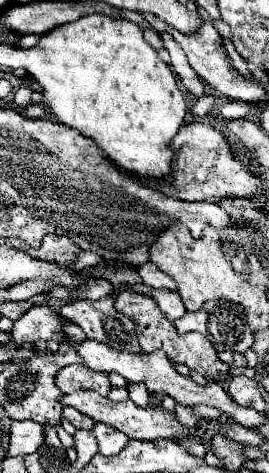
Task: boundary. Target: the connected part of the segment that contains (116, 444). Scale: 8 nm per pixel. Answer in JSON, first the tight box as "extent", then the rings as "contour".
{"extent":[92,423,130,455],"contour":[[[96,423],[92,429],[96,441],[98,441],[98,453],[100,455],[116,455],[118,451],[122,451],[126,447],[126,443],[130,441],[124,433],[116,431],[114,427],[108,427],[106,423]]]}

